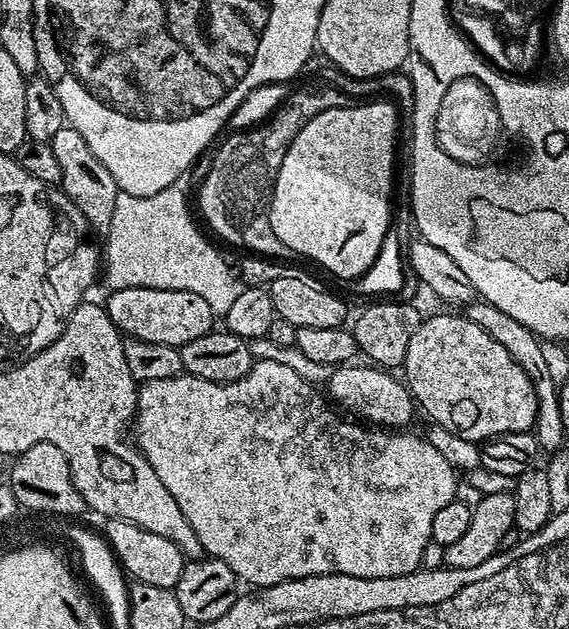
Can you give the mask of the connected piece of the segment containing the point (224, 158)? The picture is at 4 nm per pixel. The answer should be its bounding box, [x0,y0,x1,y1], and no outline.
[197,86,350,245]

